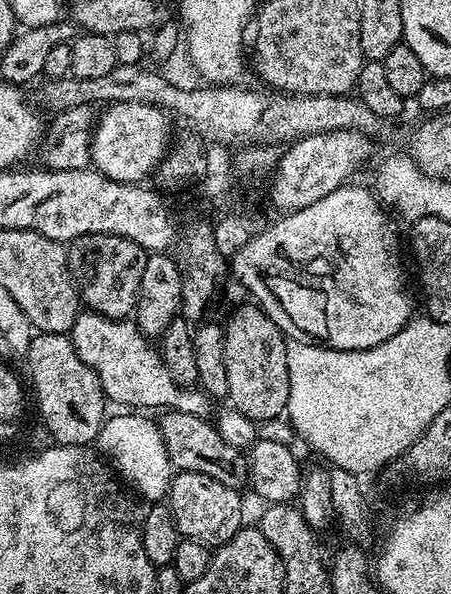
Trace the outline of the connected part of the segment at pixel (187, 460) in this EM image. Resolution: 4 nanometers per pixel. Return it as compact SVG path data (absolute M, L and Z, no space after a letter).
M165 411L161 415L159 424L163 435L163 447L167 447L167 455L174 470L211 475L211 479L219 479L219 483L235 490L240 490L246 484L246 456L242 450L231 447L231 443L227 443L223 435L219 435L216 424L212 420L174 411Z

